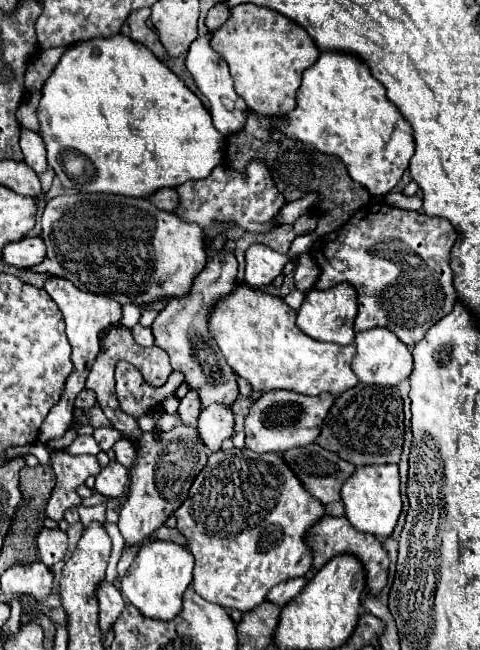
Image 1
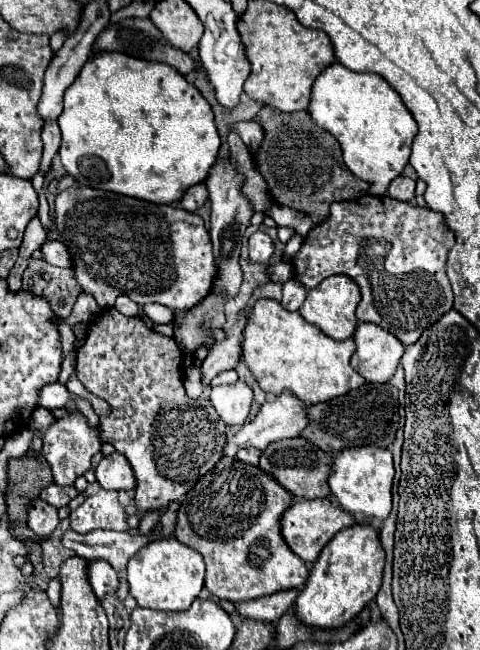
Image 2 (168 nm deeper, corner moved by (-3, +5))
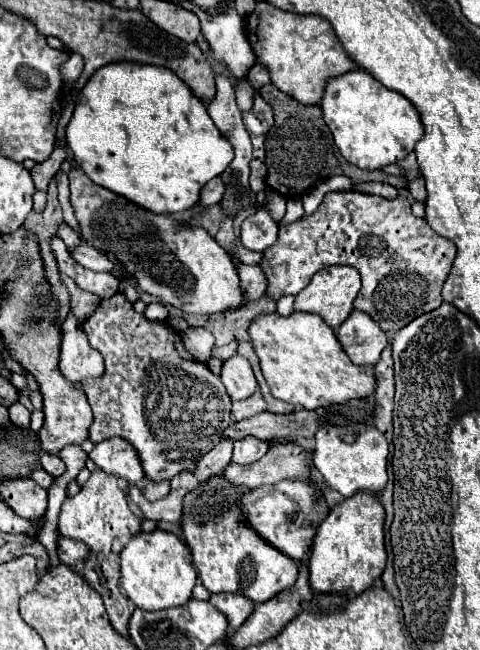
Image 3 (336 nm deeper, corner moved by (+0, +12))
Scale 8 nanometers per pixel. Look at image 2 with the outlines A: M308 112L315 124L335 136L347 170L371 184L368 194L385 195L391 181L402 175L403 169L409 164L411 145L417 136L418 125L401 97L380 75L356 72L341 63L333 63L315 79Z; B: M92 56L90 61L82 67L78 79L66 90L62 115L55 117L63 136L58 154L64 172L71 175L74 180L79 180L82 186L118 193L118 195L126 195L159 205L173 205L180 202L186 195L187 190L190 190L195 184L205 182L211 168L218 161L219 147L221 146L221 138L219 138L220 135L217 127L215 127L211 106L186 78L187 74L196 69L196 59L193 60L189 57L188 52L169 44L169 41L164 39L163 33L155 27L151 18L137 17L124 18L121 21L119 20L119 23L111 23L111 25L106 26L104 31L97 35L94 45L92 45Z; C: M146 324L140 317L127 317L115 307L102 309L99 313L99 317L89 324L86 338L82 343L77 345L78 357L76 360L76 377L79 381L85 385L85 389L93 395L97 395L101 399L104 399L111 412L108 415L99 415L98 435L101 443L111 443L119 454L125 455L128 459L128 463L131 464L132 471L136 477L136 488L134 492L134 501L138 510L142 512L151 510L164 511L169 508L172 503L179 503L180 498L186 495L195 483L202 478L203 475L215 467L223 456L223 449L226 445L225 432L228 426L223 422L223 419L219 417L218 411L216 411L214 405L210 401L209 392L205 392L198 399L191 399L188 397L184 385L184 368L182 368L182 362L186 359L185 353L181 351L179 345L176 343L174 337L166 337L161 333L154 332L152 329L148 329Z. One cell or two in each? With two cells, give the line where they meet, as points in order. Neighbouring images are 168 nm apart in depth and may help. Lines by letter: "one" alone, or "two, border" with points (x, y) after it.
A: one
B: two, border (93, 57), (101, 51), (122, 52), (128, 56), (147, 61), (164, 62), (185, 76)
C: one

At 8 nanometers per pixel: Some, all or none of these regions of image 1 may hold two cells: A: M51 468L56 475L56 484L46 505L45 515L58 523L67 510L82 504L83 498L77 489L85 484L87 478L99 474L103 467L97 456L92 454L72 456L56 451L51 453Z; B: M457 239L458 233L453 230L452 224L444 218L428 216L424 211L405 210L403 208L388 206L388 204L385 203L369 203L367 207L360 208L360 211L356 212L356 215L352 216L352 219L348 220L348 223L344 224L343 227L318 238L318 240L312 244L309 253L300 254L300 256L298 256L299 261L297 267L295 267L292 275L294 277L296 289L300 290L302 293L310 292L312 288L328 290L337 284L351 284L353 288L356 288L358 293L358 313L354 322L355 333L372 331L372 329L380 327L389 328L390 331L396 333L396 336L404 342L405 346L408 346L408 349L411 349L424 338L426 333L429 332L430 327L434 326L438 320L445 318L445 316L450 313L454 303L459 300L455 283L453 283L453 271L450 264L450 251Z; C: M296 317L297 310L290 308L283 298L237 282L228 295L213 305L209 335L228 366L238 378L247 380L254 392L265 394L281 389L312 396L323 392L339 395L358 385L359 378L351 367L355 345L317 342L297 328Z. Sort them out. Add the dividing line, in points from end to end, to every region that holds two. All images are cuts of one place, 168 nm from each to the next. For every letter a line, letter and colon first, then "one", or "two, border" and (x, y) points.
A: one
B: two, border (309, 253), (321, 270), (315, 281), (315, 287)
C: one

